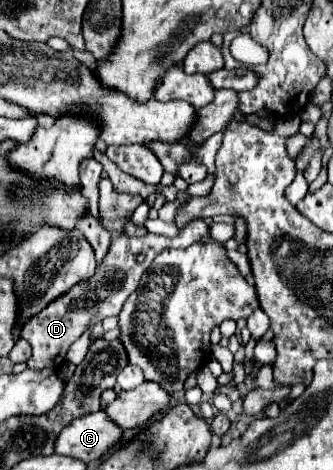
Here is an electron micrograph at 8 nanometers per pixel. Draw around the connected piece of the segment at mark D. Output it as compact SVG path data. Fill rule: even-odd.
M194 220L190 222L176 238L168 238L168 236L148 233L144 238L118 236L112 238L108 254L104 256L104 260L98 264L96 272L86 280L80 282L76 286L72 286L68 292L64 292L62 296L58 296L56 300L52 300L42 312L40 316L34 316L24 332L22 338L30 342L32 346L32 356L26 362L28 368L36 368L42 370L46 366L62 366L66 362L66 352L68 348L86 332L92 330L94 324L102 322L108 316L118 316L118 312L122 310L122 304L126 302L126 298L138 288L138 282L142 278L142 274L146 272L146 268L152 264L152 260L166 248L188 248L192 246L192 242L200 242L204 238L210 236L210 228L206 222L202 220ZM138 252L144 252L144 262L138 262L136 256Z

